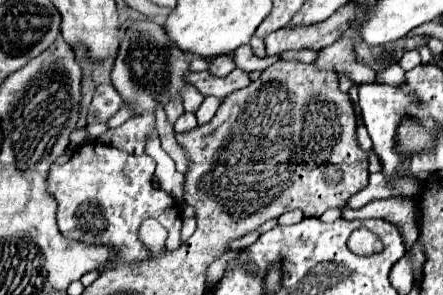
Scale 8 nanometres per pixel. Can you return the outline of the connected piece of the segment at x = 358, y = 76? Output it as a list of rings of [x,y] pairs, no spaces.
[[[341,38],[335,44],[319,50],[319,56],[313,62],[313,66],[321,70],[333,70],[339,76],[347,76],[357,86],[376,84],[377,74],[355,58],[355,48],[351,38]]]

